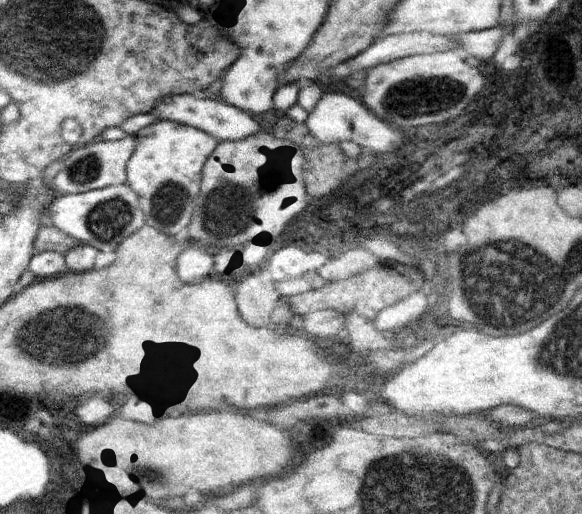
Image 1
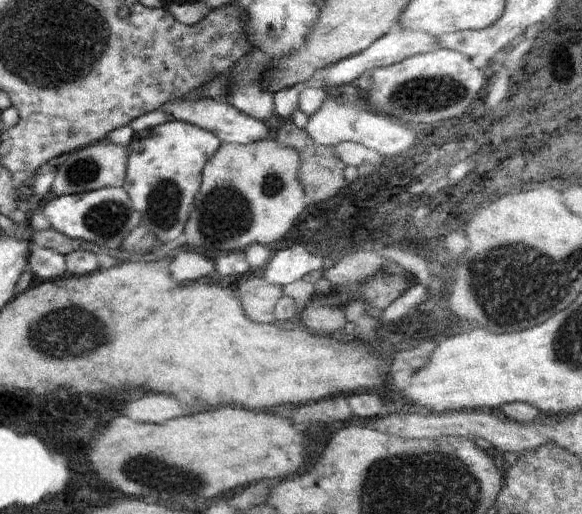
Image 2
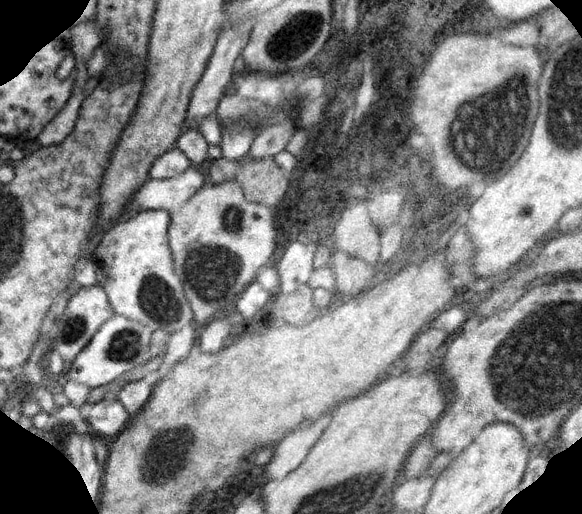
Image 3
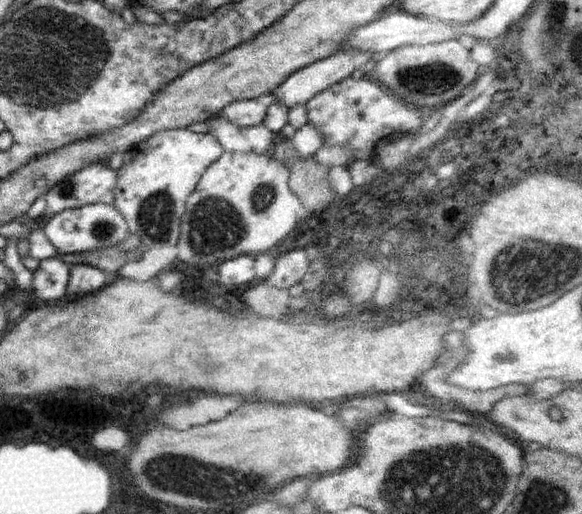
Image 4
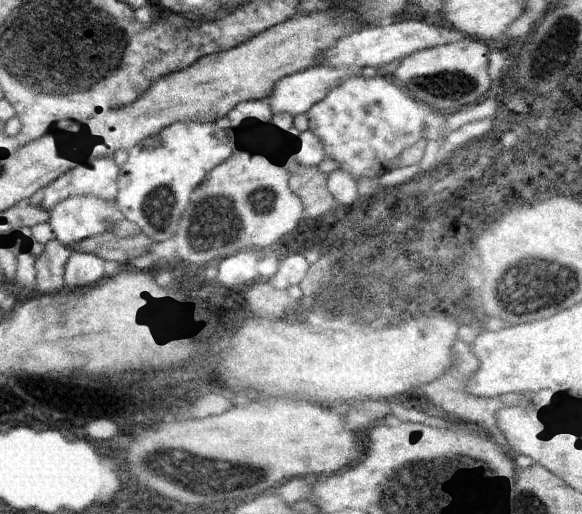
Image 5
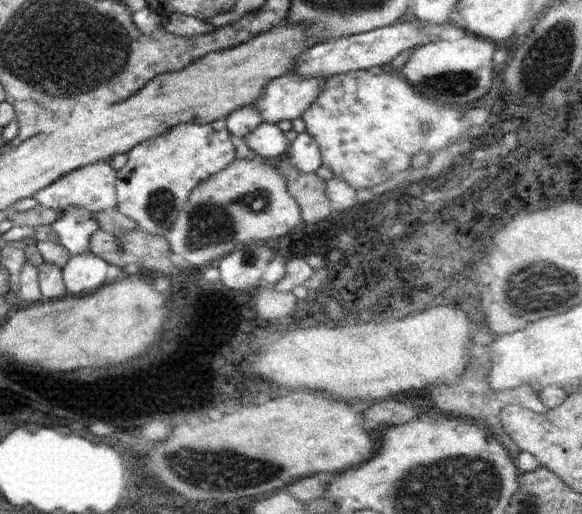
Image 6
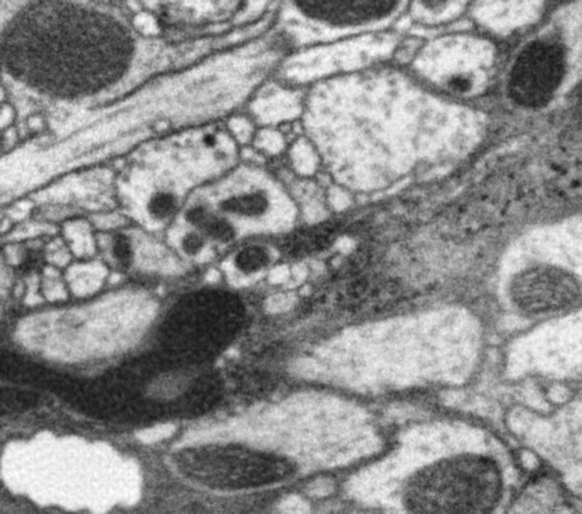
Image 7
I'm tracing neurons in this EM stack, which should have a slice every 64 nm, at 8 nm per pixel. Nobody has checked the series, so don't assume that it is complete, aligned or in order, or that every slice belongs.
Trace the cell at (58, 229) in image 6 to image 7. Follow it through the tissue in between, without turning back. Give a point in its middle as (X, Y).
(80, 237)

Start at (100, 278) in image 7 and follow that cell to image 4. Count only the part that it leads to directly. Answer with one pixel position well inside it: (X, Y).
(84, 279)

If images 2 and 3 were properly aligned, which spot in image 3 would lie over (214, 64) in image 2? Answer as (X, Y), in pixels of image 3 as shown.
(109, 157)

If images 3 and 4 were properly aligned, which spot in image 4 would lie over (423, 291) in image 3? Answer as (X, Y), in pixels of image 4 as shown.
(377, 362)

